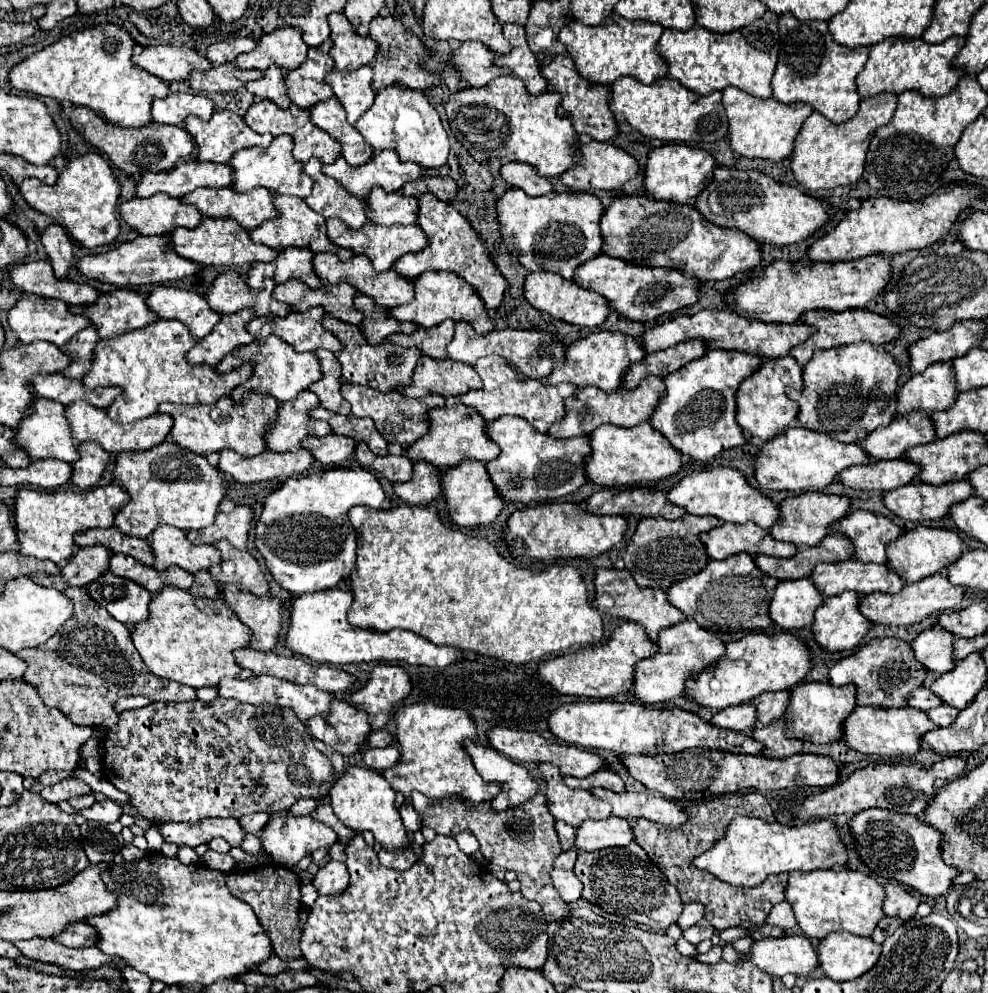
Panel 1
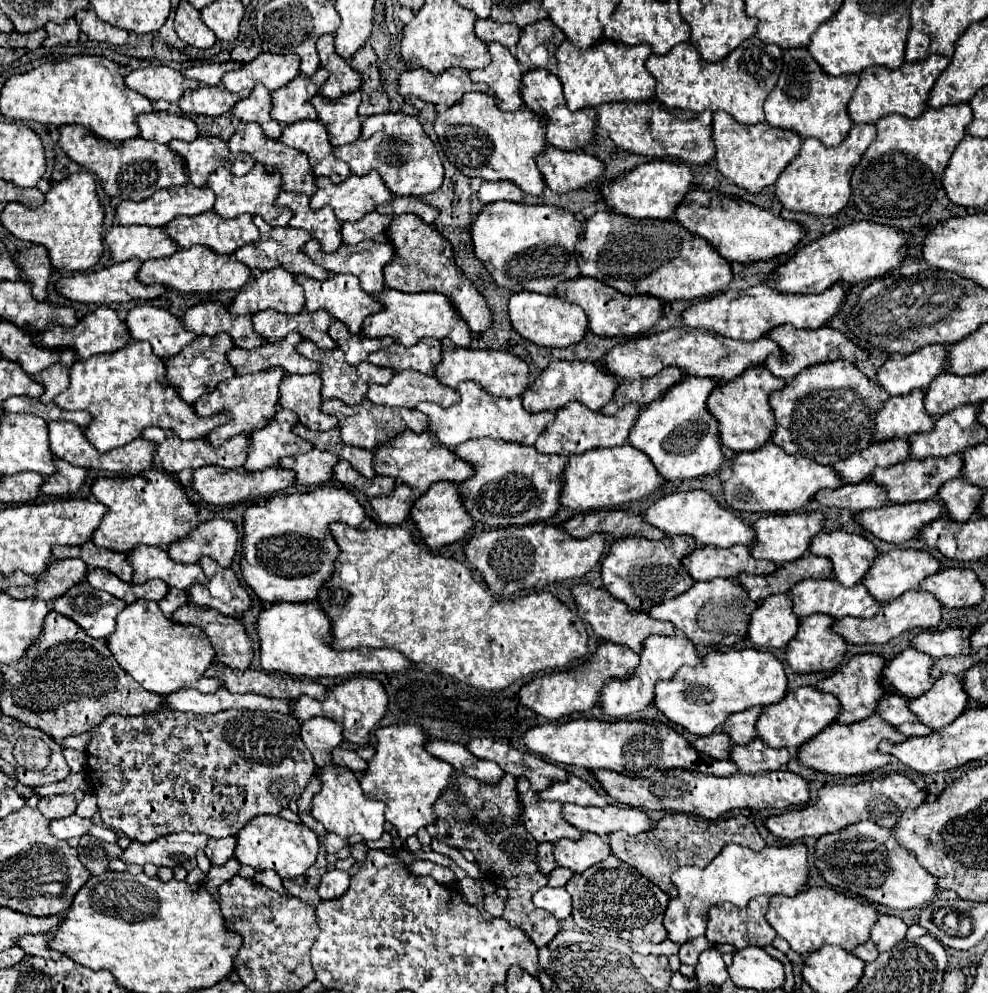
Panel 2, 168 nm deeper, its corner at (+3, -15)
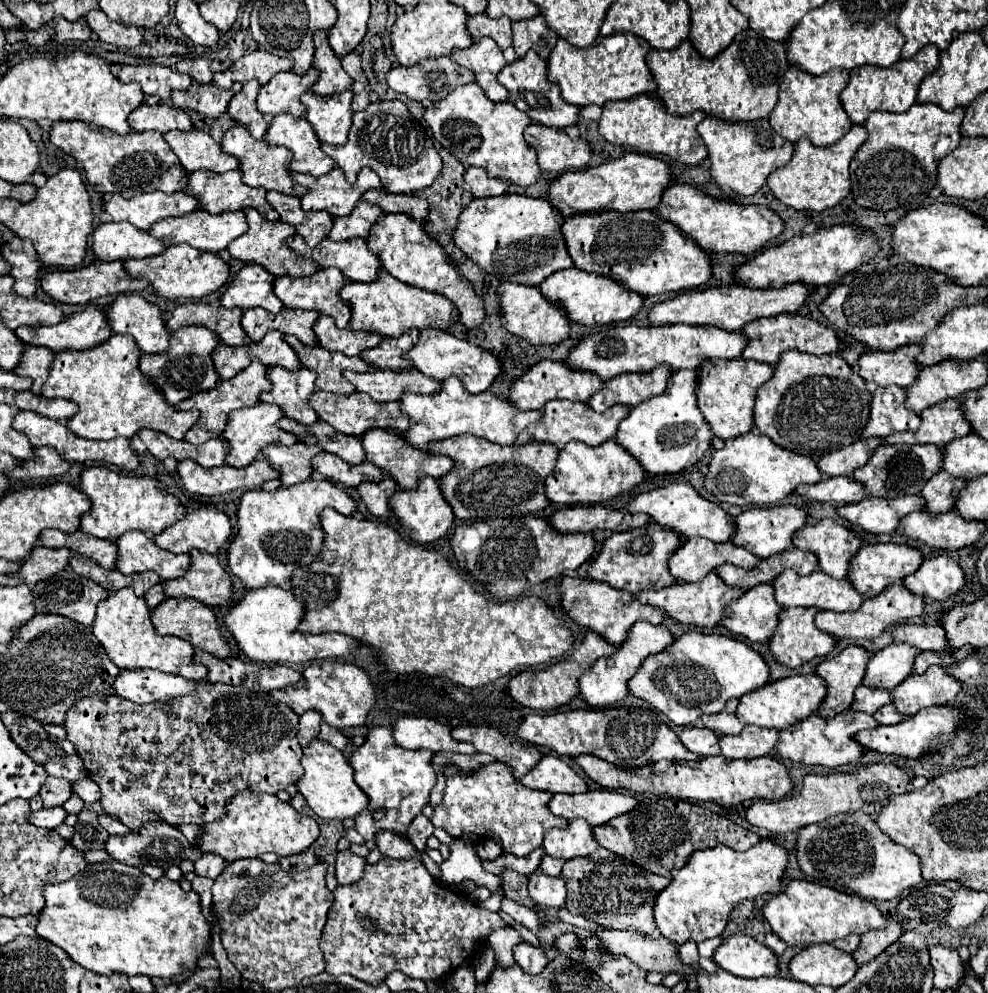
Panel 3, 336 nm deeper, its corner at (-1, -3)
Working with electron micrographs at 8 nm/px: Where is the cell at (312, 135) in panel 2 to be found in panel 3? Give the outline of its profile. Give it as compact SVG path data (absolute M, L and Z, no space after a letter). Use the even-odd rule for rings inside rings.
M279 114L271 120L265 140L271 146L285 146L293 158L287 168L311 176L323 176L335 166L329 156L321 152L321 144L305 118L293 118L291 114Z

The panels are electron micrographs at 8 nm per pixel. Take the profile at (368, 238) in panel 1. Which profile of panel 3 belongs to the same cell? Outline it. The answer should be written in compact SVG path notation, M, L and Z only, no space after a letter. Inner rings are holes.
M289 236L287 246L293 252L313 260L319 268L329 268L329 266L339 268L345 280L351 282L373 282L381 266L379 258L369 252L367 242L361 238L351 238L343 242L333 242L327 238L323 240L323 244L311 250L307 248L305 240L301 240L301 236Z

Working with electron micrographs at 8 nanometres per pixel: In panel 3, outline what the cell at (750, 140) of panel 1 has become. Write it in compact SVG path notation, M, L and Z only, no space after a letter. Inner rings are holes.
M705 118L699 126L699 134L705 142L711 162L711 176L719 188L729 188L739 196L755 194L767 180L767 176L785 166L793 156L793 144L783 140L779 134L771 132L767 120L723 124L723 120Z

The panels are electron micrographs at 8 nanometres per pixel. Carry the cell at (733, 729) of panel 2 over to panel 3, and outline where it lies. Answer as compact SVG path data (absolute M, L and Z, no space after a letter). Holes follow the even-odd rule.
M729 700L721 712L703 716L701 718L703 728L709 728L709 730L713 730L717 734L737 734L737 732L741 732L743 730L743 724L735 716L737 704L739 704L737 700Z

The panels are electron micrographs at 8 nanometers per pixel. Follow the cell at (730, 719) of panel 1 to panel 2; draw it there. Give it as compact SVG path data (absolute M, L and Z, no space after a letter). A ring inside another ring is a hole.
M713 732L709 736L701 736L693 742L693 748L701 754L709 754L715 760L727 760L731 754L731 736L725 732Z

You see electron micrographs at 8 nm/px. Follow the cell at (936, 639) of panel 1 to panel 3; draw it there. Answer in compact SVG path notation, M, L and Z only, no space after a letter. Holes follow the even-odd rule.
M889 644L871 656L867 672L863 676L863 686L893 690L899 686L913 670L917 648L911 644Z

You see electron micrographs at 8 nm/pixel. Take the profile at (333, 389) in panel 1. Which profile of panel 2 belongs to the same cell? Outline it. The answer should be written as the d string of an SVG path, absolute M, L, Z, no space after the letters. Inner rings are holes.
M287 374L279 384L279 406L295 412L311 430L333 430L337 428L335 416L321 412L321 384L319 374Z

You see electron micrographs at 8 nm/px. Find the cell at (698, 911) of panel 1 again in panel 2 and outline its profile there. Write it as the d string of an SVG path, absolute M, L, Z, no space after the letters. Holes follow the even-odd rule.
M727 844L705 870L683 866L671 876L671 880L679 888L679 894L669 902L663 926L667 928L667 934L673 942L683 944L689 938L705 934L707 910L715 902L731 902L743 908L751 898L759 894L795 896L799 890L803 890L809 880L807 846L765 846L763 850L755 852L741 844Z

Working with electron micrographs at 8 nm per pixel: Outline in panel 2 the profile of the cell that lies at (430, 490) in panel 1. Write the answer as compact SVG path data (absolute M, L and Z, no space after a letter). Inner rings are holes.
M397 484L393 494L373 498L371 506L383 524L401 524L409 518L409 512L417 498L419 492L415 492L415 488L409 488L407 484Z

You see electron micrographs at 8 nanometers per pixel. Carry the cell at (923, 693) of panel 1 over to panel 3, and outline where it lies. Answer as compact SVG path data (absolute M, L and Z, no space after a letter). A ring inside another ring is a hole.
M859 686L855 690L855 704L851 704L853 712L865 712L865 714L875 714L877 708L885 706L891 702L891 696L887 690L879 690L879 688L867 688L867 686Z

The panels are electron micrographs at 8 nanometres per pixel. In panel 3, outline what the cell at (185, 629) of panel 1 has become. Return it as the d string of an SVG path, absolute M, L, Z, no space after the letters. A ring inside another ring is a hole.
M121 588L109 592L107 600L99 602L93 634L103 644L103 650L111 658L111 662L119 668L151 668L165 674L183 676L187 680L203 680L207 676L207 668L203 664L193 662L193 646L181 638L173 636L157 636L151 624L151 610L145 600L135 596L131 588Z

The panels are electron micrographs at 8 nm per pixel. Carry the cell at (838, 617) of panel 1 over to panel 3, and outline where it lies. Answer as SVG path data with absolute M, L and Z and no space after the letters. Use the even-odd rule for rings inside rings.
M785 608L779 616L779 624L777 624L777 632L771 636L769 640L769 650L773 654L773 658L783 664L783 666L789 666L789 668L799 668L801 664L813 660L813 658L819 658L819 656L825 656L833 650L835 646L835 638L829 636L827 632L821 632L817 626L815 626L815 614L817 614L817 608Z

